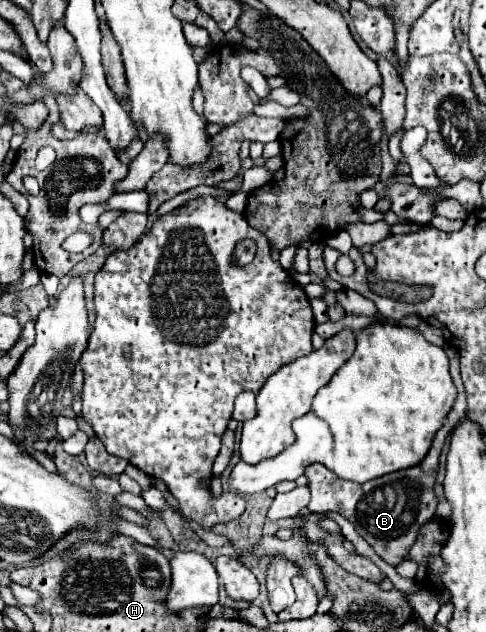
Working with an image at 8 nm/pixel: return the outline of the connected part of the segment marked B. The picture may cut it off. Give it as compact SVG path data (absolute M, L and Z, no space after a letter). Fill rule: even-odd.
M446 344L444 350L448 354L449 370L454 386L458 388L458 398L456 398L452 412L450 412L452 418L446 416L448 420L436 432L434 444L430 446L430 452L426 454L422 464L418 464L418 468L408 468L406 472L394 472L390 476L382 476L382 478L366 482L366 484L354 484L348 480L340 480L324 464L310 464L306 468L308 486L312 492L312 500L308 504L308 510L310 512L332 510L332 512L342 514L344 518L348 518L354 524L354 528L376 550L376 554L382 556L392 566L398 566L402 562L402 556L406 554L406 550L416 540L416 532L420 530L420 526L426 524L436 514L438 500L434 496L432 486L436 482L438 456L440 456L440 450L444 446L444 440L450 436L450 430L454 428L454 424L458 424L458 420L466 412L466 392L464 392L464 384L462 384L461 379L458 352L452 344Z

